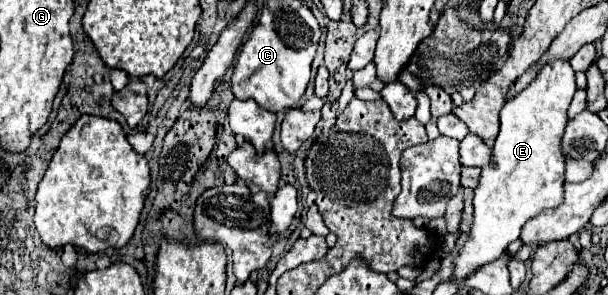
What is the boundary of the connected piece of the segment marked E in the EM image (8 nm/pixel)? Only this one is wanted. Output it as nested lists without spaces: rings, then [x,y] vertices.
[[[549,60],[537,74],[537,80],[533,80],[523,92],[513,96],[501,110],[501,132],[493,146],[493,156],[489,166],[481,168],[481,180],[475,188],[475,220],[469,232],[469,242],[461,250],[459,258],[455,260],[453,276],[463,278],[469,276],[475,268],[493,262],[499,258],[507,246],[513,240],[519,240],[519,232],[523,224],[551,208],[559,208],[563,204],[563,184],[565,184],[565,158],[561,152],[561,136],[567,124],[567,108],[573,100],[577,86],[575,86],[575,72],[569,64],[569,60]]]

